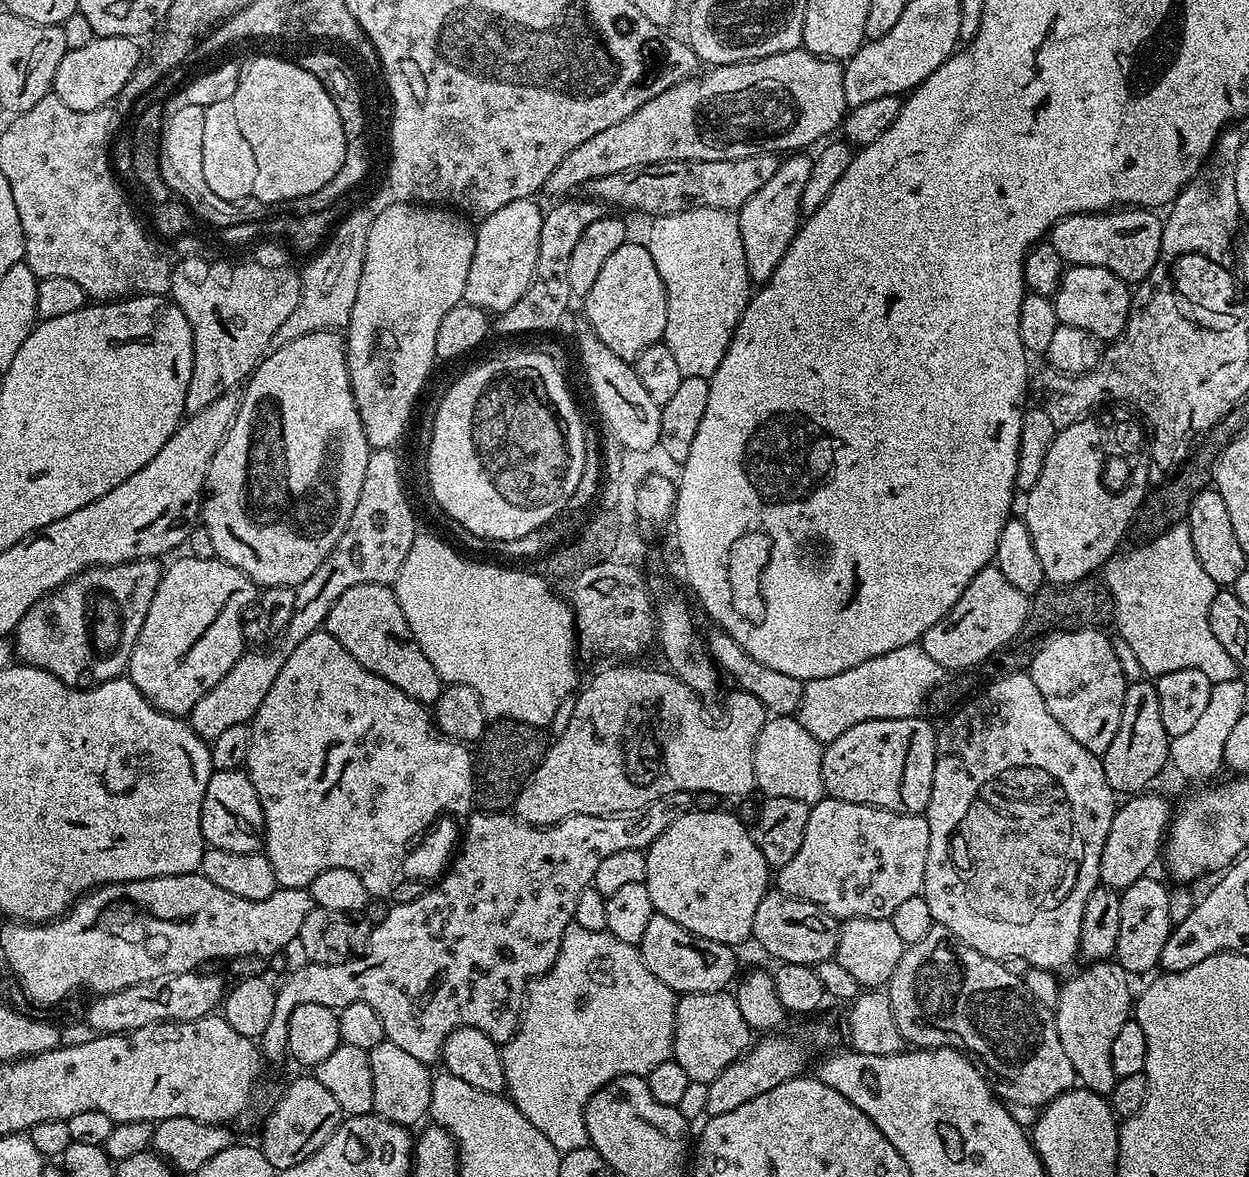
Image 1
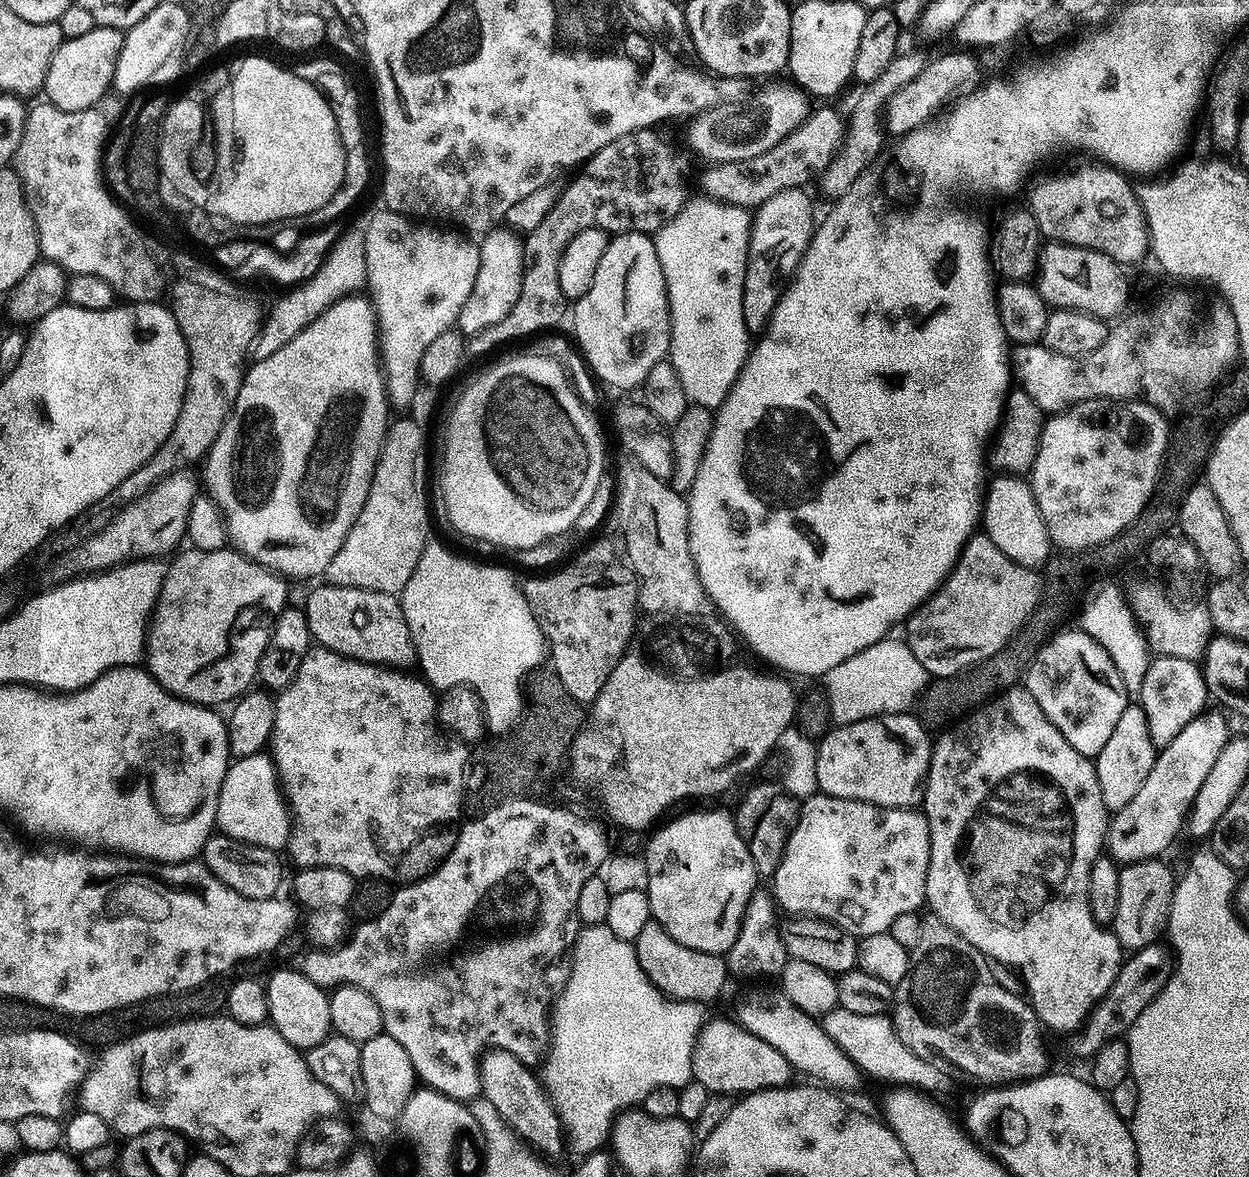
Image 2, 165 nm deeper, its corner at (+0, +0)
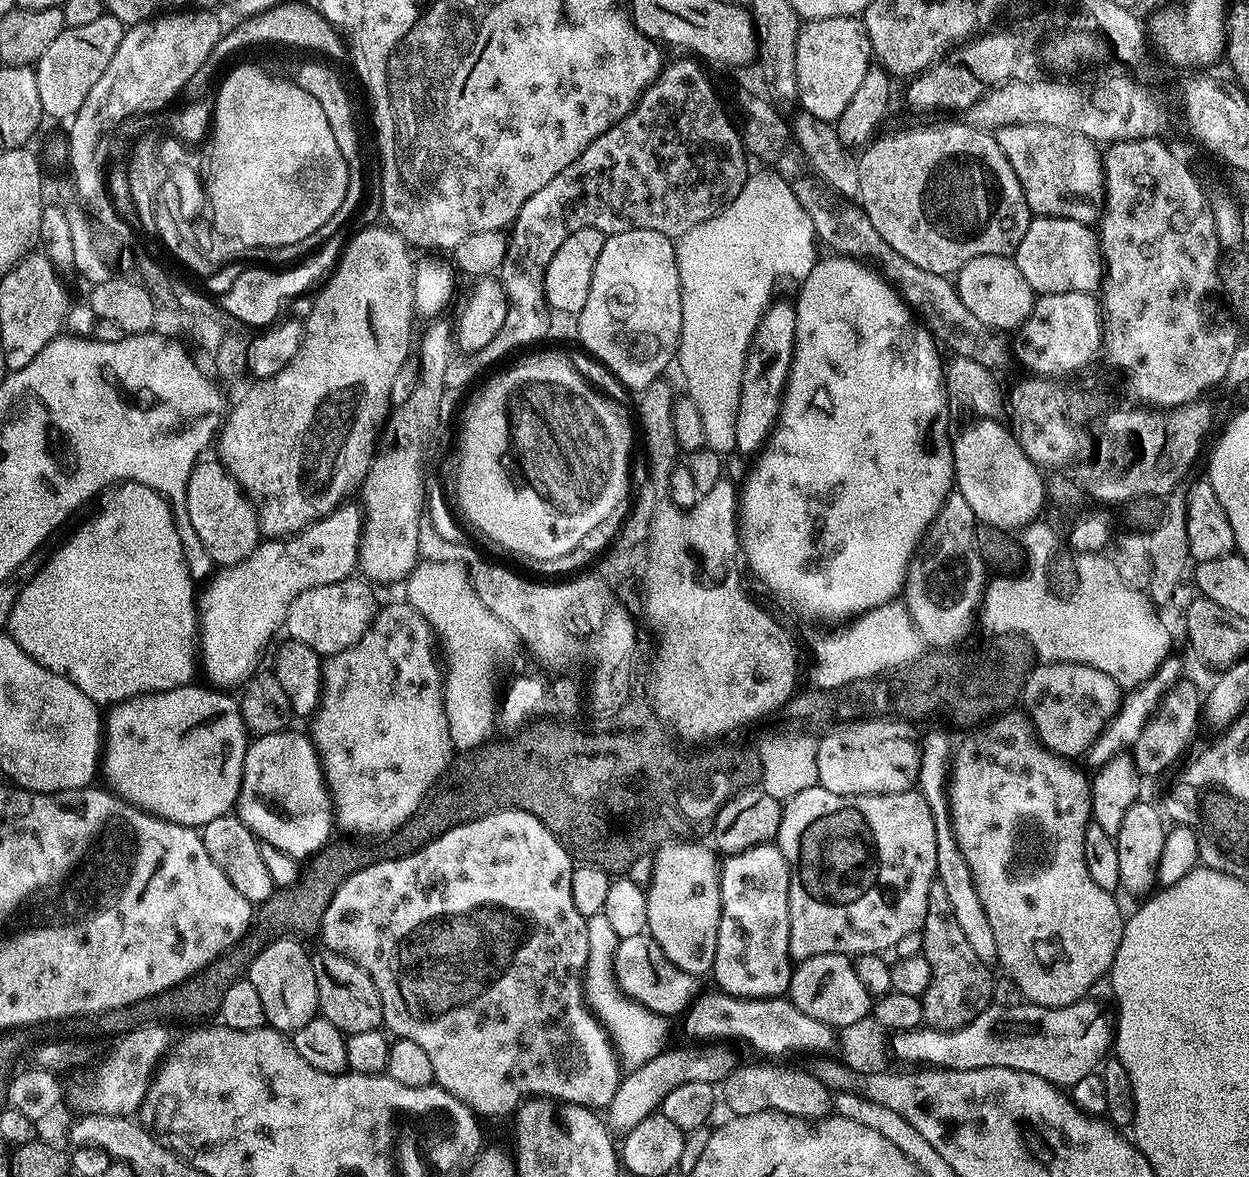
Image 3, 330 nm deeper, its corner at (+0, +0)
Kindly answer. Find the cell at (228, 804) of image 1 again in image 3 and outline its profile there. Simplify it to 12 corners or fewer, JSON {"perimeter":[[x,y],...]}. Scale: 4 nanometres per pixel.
{"perimeter":[[307,735],[257,736],[234,805],[257,840],[311,857],[334,809]]}

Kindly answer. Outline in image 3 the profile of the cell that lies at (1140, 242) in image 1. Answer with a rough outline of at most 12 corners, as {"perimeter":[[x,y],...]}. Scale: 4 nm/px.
{"perimeter":[[1054,125],[994,135],[1033,217],[1103,217],[1095,141]]}

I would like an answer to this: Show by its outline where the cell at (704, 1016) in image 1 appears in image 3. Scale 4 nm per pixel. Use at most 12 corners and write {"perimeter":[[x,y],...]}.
{"perimeter":[[741,1063],[722,1081],[732,1116],[819,1119],[833,1097],[809,1070]]}

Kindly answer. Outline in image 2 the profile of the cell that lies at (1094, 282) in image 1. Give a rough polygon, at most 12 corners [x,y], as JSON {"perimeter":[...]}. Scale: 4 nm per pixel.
{"perimeter":[[1048,242],[1034,287],[1053,309],[1109,318],[1130,280],[1098,250]]}

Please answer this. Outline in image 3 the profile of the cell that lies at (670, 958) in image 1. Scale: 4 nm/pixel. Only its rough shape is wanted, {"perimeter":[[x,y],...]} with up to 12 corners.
{"perimeter":[[647,931],[619,941],[616,980],[643,1008],[687,1013],[697,977]]}

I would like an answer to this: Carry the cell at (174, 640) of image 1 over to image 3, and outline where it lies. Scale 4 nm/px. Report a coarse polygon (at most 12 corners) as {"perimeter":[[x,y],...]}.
{"perimeter":[[361,509],[265,539],[198,596],[205,681],[251,680],[296,599],[357,571]]}

